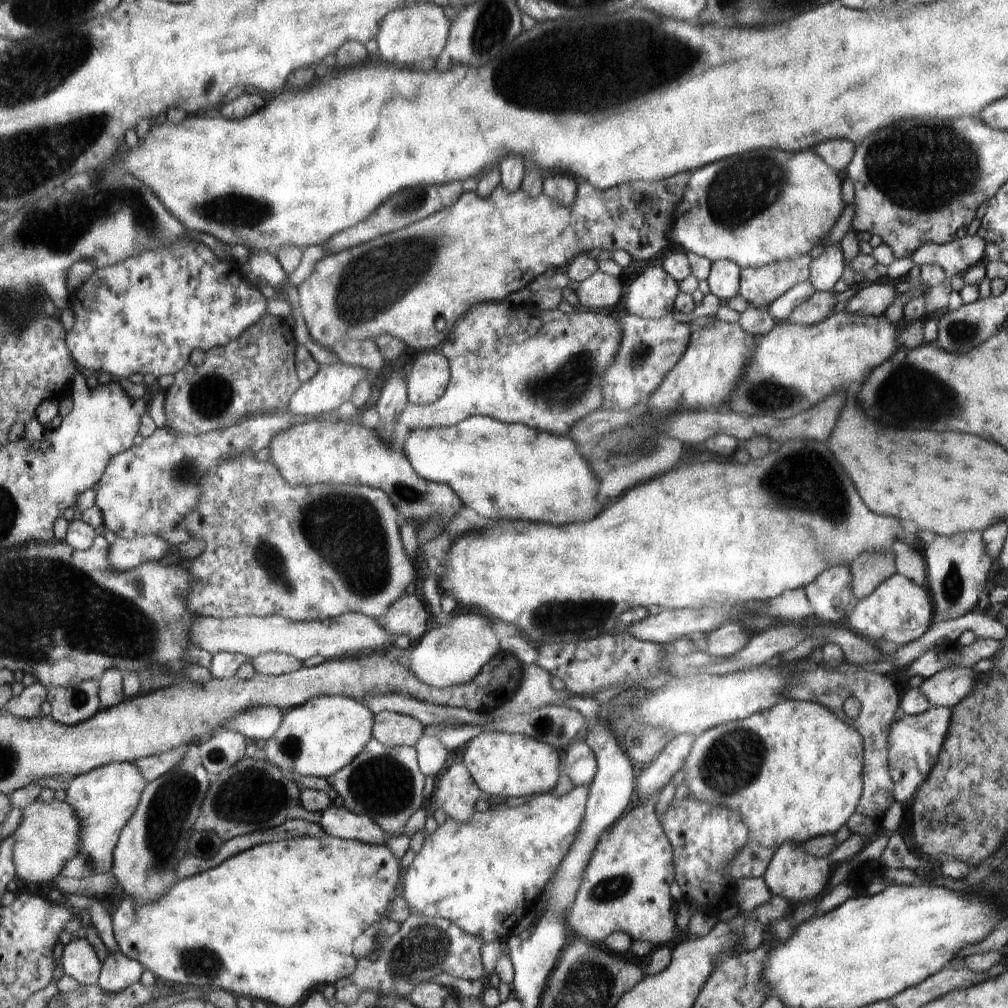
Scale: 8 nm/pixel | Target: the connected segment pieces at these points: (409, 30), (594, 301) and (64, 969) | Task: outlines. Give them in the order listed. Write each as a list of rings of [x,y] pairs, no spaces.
[[[419,2],[406,8],[391,10],[382,22],[384,28],[380,28],[378,36],[379,53],[388,64],[396,66],[410,66],[418,60],[433,58],[438,60],[447,46],[450,36],[450,20],[446,18],[442,7],[434,6],[434,3]]]
[[[598,270],[580,283],[576,293],[586,309],[602,311],[618,304],[622,298],[622,286],[618,278]]]
[[[88,937],[74,938],[64,948],[60,958],[60,974],[66,973],[82,985],[98,985],[103,962]]]

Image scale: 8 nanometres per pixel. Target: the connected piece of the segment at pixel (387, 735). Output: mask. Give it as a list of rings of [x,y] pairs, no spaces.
[[[378,711],[375,714],[373,738],[389,747],[414,747],[424,736],[426,728],[415,717],[392,711]]]

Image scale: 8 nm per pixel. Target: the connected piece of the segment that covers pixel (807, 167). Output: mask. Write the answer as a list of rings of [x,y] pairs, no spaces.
[[[756,150],[756,152],[746,152],[740,156],[732,156],[728,160],[720,160],[720,164],[708,164],[708,168],[700,168],[692,174],[692,180],[688,180],[688,192],[684,192],[683,199],[679,202],[679,207],[675,208],[674,224],[672,227],[673,242],[680,244],[687,252],[708,258],[708,260],[721,261],[729,260],[744,267],[763,267],[768,263],[800,258],[808,255],[808,252],[821,244],[824,234],[832,230],[832,226],[838,222],[842,214],[842,182],[838,178],[835,169],[831,167],[819,155],[812,150],[800,152],[780,152],[780,150]]]

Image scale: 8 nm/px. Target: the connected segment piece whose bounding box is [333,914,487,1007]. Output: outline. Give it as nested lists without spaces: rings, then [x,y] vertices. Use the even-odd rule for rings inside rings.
[[[411,914],[400,925],[398,932],[386,935],[379,943],[375,940],[378,946],[376,964],[370,964],[366,968],[355,968],[356,976],[340,980],[336,984],[333,999],[349,1007],[362,993],[378,991],[377,993],[381,995],[396,994],[398,998],[408,1000],[414,986],[428,982],[430,978],[443,972],[464,980],[486,981],[480,956],[480,946],[484,942],[479,938],[448,919]]]

